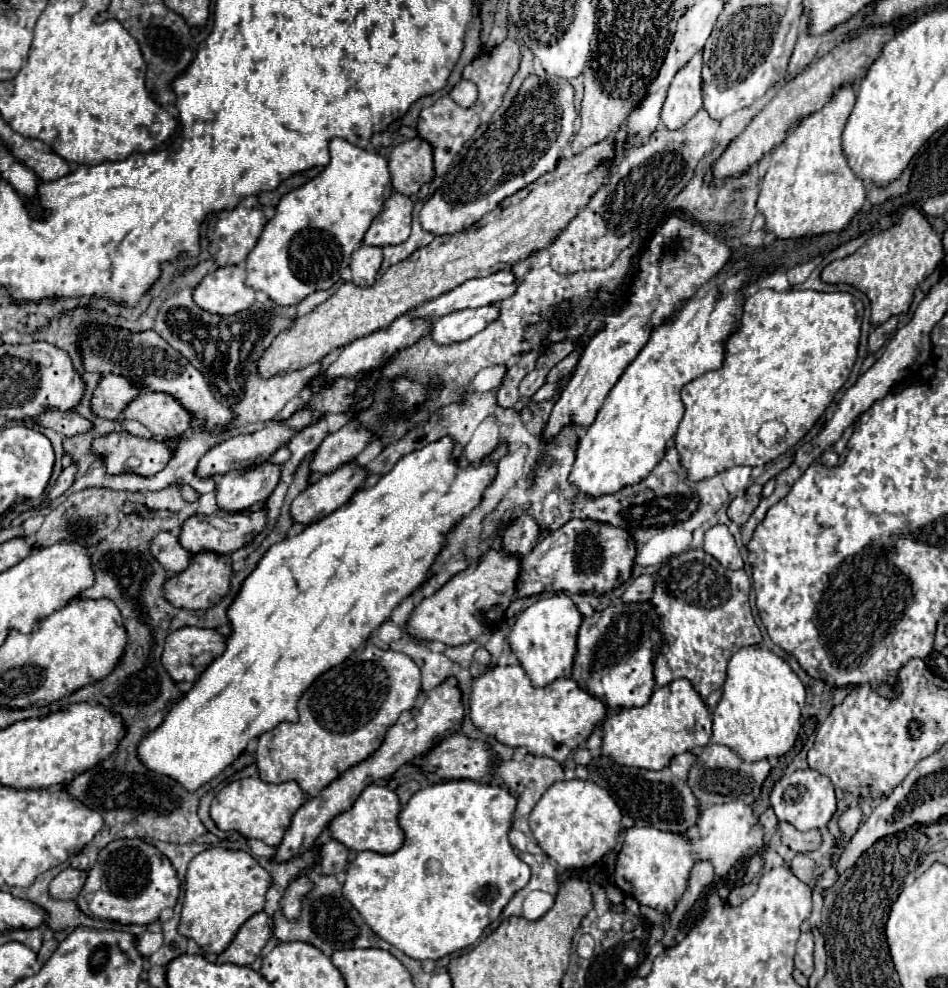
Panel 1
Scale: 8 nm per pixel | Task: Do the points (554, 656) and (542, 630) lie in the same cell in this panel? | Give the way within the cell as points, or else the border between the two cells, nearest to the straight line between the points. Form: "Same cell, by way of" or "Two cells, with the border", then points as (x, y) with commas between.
Same cell, by way of (548, 643)

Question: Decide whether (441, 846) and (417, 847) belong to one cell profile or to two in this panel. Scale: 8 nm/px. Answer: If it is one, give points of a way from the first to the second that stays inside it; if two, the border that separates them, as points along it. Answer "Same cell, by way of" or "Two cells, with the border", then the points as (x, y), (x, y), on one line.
Same cell, by way of (429, 846)

